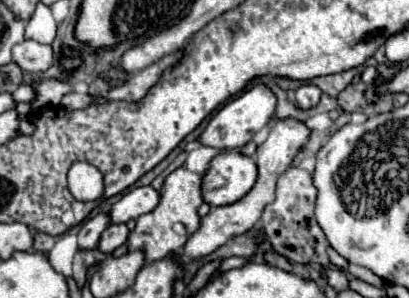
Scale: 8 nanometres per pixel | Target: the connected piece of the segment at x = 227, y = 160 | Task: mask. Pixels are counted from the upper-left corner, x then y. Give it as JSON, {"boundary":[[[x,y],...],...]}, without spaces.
{"boundary":[[[222,151],[212,161],[202,179],[202,197],[208,205],[232,205],[256,183],[254,159],[238,151]]]}

